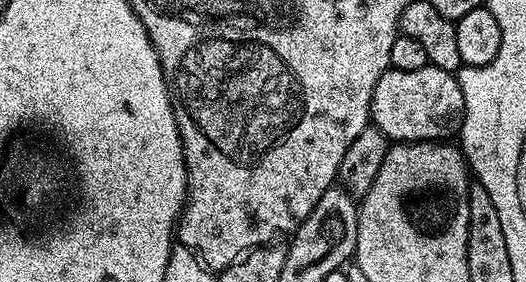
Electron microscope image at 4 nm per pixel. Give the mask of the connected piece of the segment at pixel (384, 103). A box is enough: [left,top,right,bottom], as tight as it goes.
[370,62,465,142]

